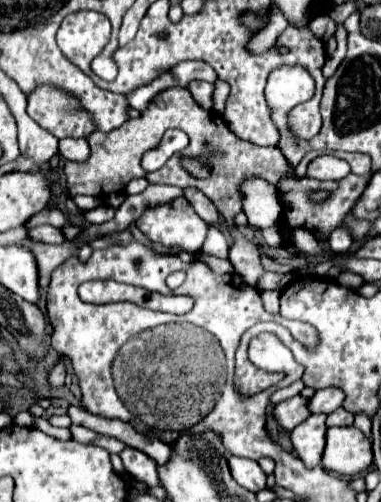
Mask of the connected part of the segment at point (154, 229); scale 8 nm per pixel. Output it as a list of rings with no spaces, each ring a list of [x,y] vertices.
[[[187,199],[147,209],[135,225],[151,241],[165,247],[181,247],[189,253],[197,253],[203,247],[209,231],[209,225],[193,211]]]

